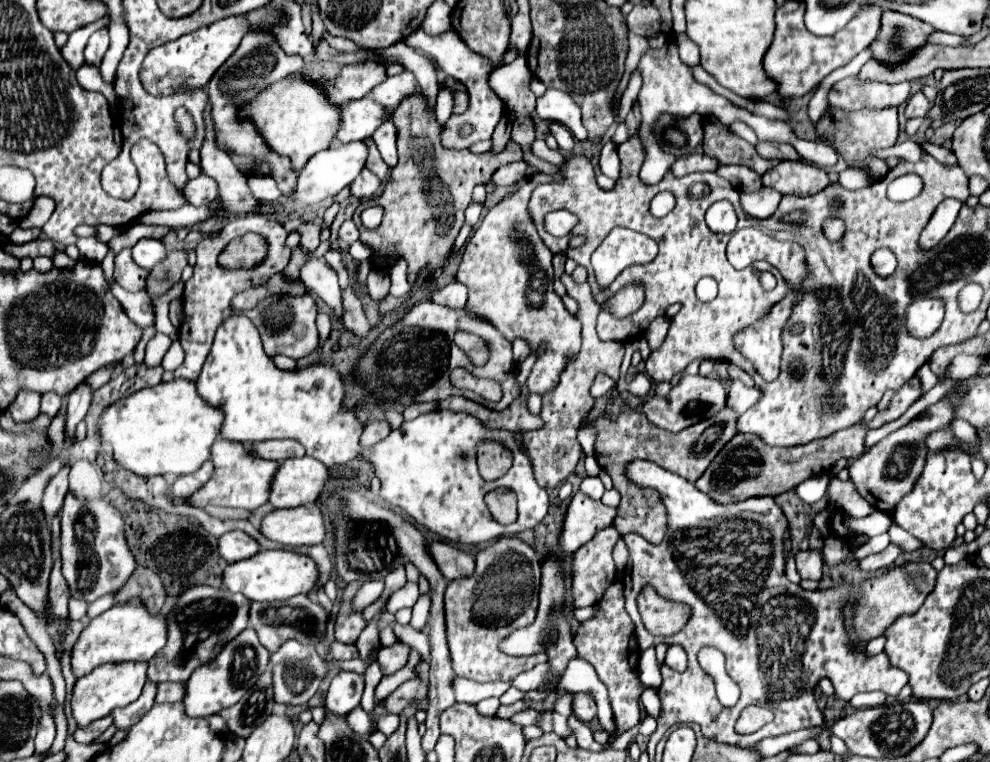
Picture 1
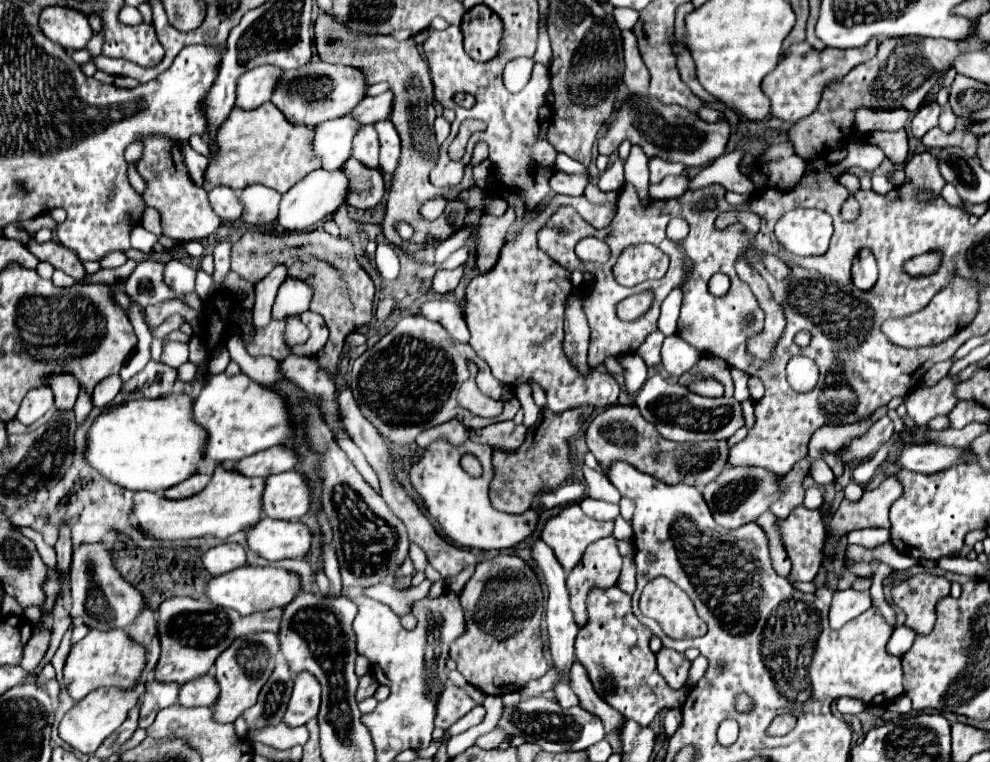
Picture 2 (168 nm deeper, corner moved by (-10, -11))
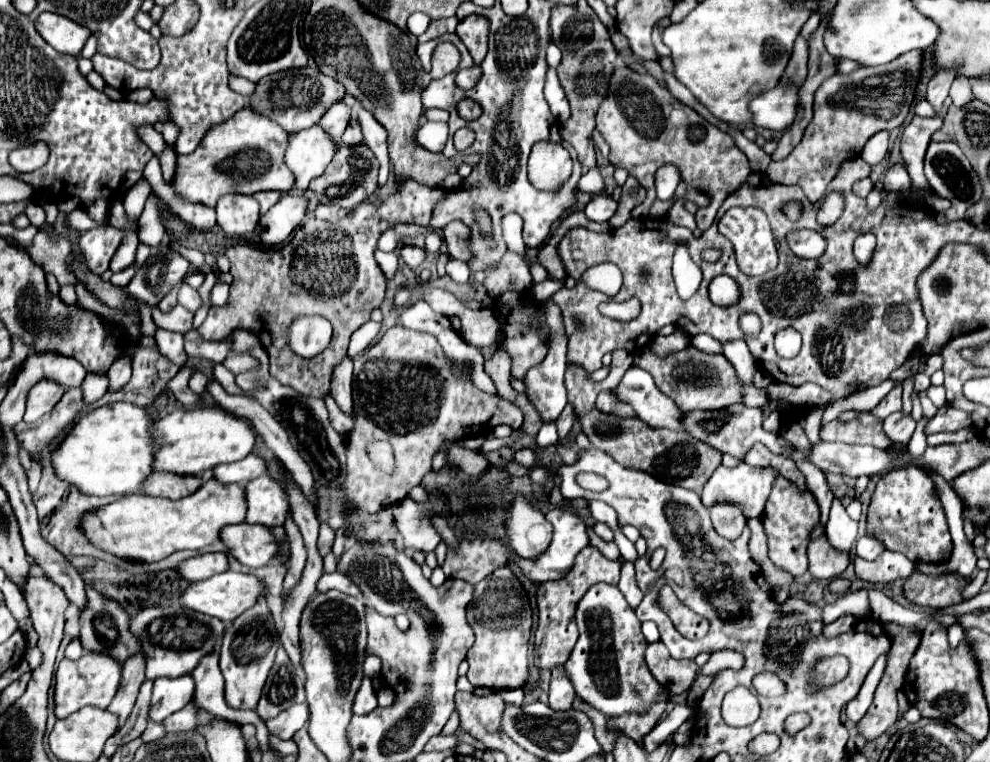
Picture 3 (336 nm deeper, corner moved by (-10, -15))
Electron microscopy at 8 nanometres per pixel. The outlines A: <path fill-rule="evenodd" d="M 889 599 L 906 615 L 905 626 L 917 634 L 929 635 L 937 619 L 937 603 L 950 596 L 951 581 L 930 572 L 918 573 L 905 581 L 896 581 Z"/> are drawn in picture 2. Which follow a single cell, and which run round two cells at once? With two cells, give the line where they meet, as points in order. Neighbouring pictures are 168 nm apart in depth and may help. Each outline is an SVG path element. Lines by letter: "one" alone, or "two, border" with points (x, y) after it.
A: one

